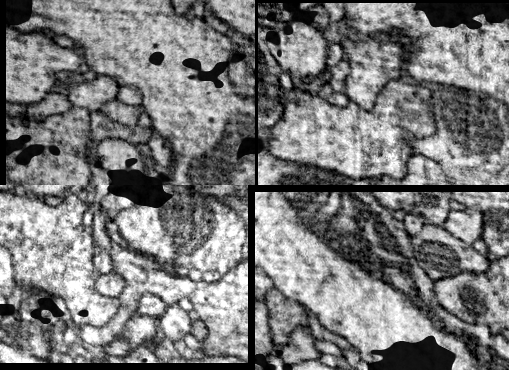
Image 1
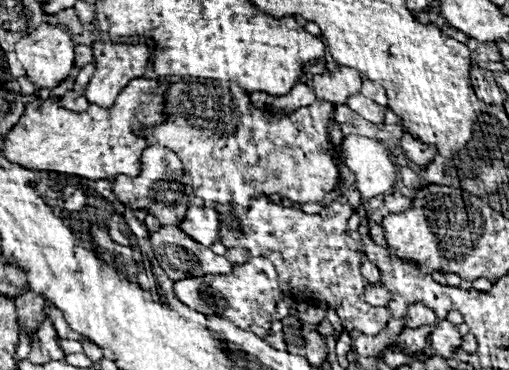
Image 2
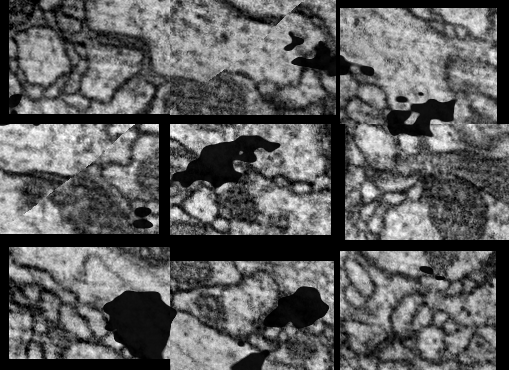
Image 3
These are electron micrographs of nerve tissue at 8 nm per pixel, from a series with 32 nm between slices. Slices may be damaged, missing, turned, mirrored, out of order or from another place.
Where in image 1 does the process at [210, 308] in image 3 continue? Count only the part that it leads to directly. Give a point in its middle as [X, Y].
[501, 299]

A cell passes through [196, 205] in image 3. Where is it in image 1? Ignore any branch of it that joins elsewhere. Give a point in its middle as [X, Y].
[466, 224]

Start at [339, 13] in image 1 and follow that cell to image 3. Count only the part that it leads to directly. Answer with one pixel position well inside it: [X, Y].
[74, 7]

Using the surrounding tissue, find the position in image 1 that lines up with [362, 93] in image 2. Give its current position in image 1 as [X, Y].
[117, 98]

